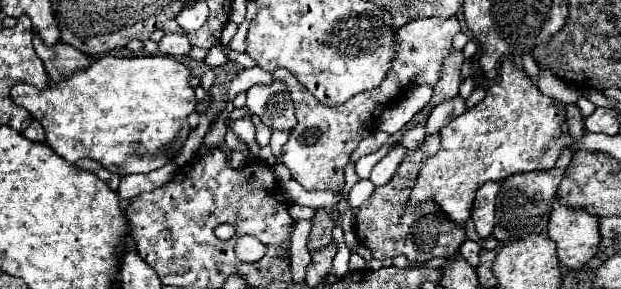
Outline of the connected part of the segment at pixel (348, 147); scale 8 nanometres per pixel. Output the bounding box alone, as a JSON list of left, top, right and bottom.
[273,19,459,191]

